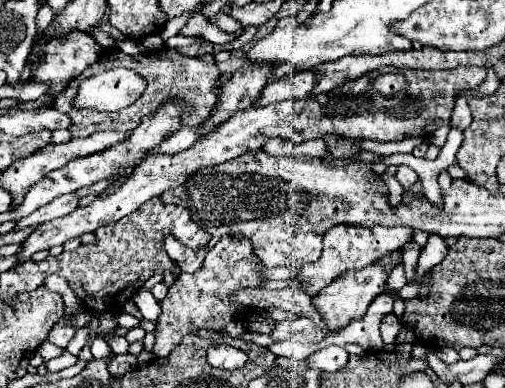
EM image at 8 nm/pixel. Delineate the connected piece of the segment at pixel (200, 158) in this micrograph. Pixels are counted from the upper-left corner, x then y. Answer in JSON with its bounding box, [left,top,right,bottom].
[18,66,486,262]

